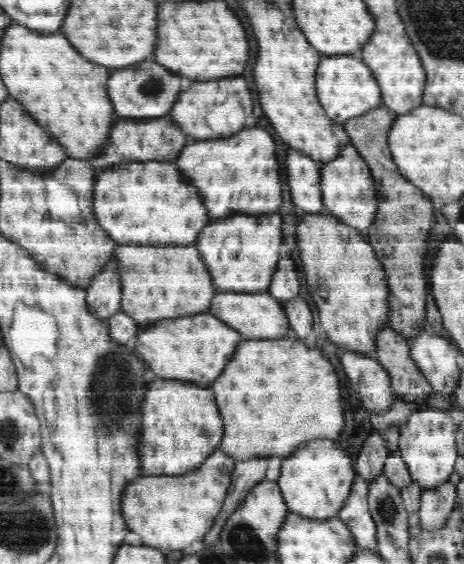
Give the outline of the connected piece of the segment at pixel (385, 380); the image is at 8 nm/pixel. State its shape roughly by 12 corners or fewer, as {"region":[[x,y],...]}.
{"region":[[344,351],[340,362],[372,413],[398,399],[377,357]]}

